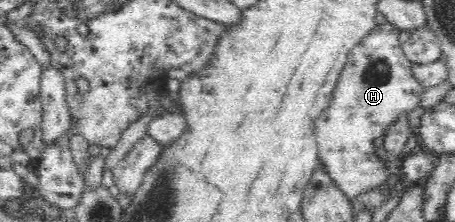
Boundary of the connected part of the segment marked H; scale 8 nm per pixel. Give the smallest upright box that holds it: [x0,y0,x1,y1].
[316,23,425,199]

